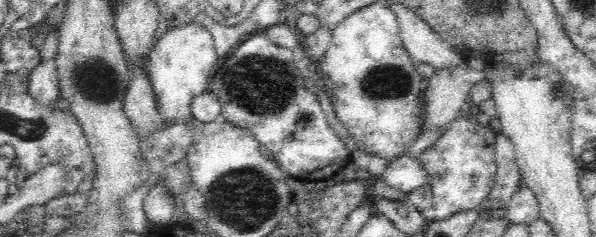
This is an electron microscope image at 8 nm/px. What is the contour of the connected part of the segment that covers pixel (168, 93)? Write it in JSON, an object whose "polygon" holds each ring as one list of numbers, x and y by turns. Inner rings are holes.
{"polygon":[[195,22,168,31,146,55,147,75,157,101,157,112,163,125,169,126,193,117,193,99,207,90,210,71,217,62,212,35]]}

